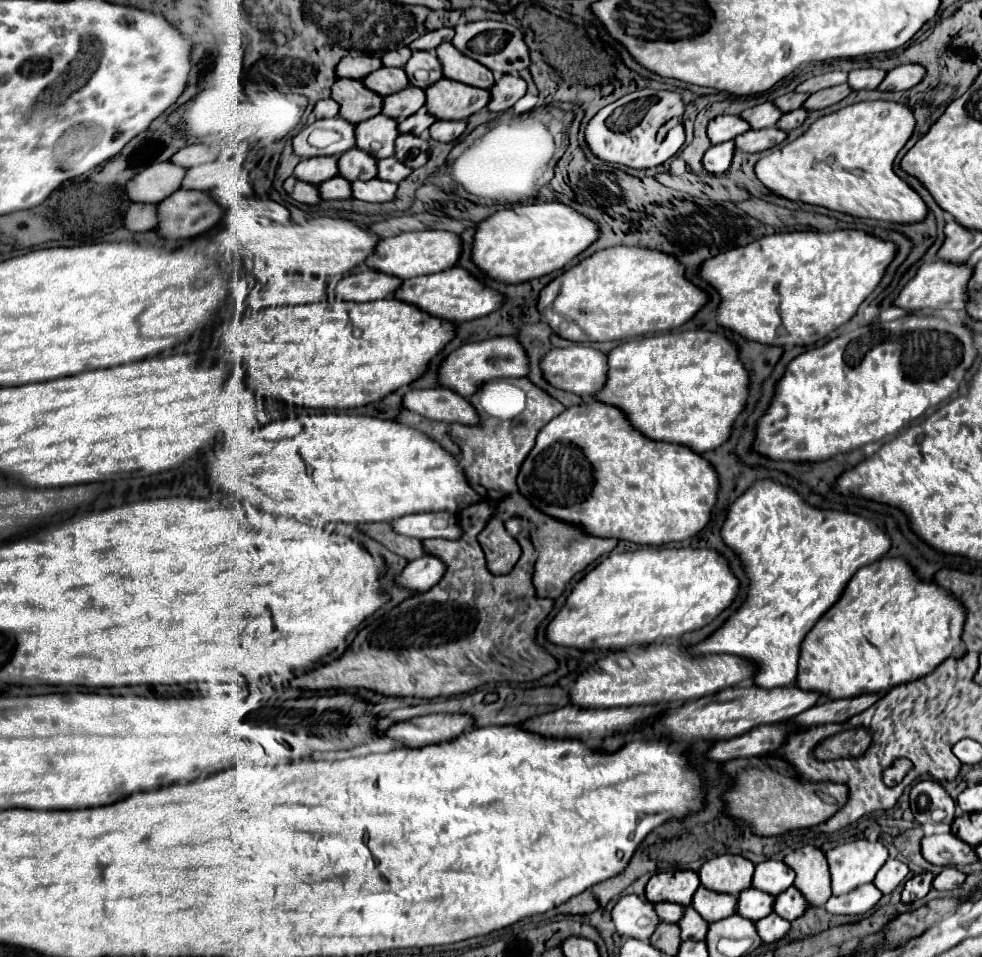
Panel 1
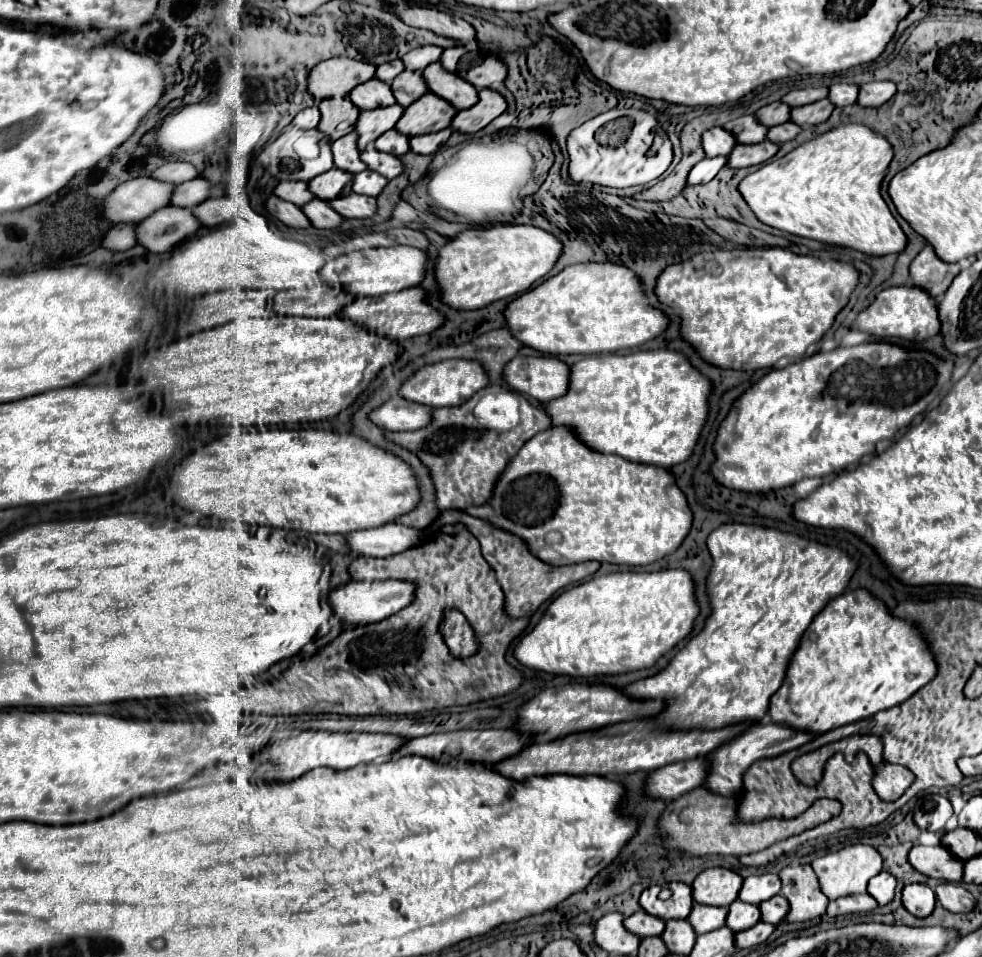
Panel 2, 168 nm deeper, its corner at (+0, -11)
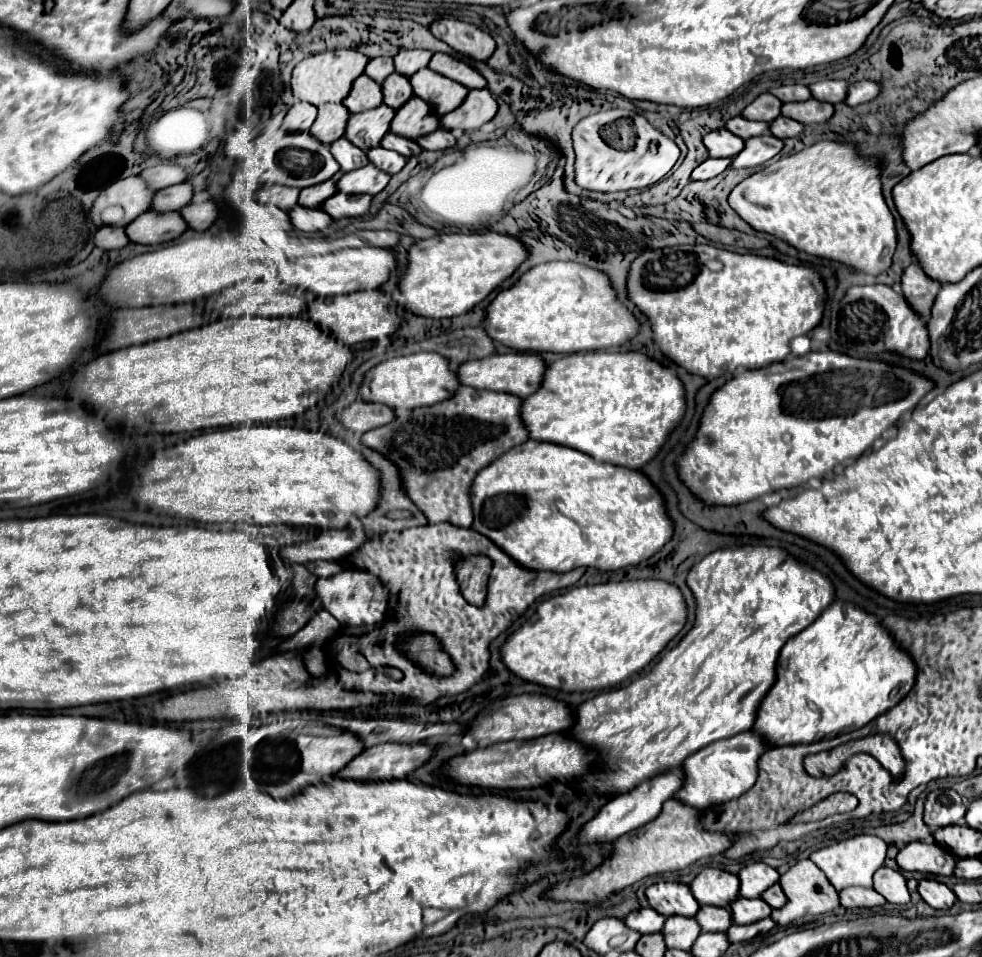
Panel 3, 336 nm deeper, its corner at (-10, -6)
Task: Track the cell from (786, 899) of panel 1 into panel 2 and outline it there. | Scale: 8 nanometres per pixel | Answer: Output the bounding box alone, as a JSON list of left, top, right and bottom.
[759,895,789,925]

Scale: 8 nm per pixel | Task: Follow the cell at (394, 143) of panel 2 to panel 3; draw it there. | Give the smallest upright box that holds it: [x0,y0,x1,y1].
[381,132,421,158]

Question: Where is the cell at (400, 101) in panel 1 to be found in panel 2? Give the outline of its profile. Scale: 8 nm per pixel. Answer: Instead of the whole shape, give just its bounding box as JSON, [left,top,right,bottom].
[355,105,403,151]

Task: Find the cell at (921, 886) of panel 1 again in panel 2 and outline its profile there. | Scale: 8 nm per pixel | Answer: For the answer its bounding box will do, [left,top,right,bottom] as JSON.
[903,883,937,917]

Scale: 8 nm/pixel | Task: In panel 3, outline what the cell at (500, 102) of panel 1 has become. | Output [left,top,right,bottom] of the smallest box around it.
[441,88,497,130]

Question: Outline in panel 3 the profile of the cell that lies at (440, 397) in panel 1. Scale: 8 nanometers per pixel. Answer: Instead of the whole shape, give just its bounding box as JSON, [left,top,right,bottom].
[341,402,395,432]

